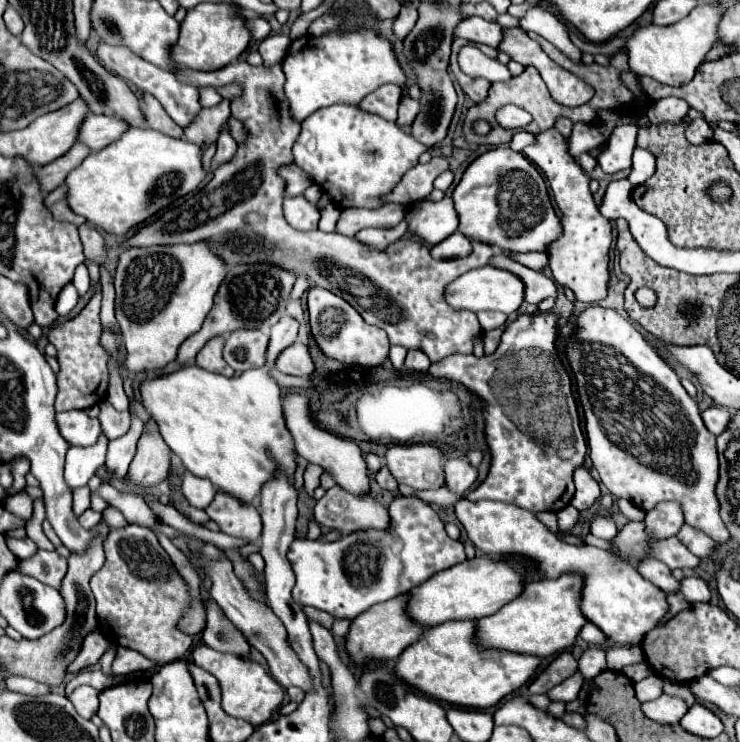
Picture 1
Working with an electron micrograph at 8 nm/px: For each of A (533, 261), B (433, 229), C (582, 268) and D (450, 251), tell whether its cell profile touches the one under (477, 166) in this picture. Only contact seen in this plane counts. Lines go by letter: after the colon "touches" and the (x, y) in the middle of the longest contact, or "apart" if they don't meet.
A: touches (527, 252)
B: touches (456, 212)
C: touches (536, 166)
D: touches (465, 236)

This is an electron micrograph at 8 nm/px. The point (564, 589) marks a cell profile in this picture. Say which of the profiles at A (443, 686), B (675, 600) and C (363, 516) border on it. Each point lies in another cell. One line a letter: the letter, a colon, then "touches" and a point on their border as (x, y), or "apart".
A: touches (512, 651)
B: apart
C: apart

